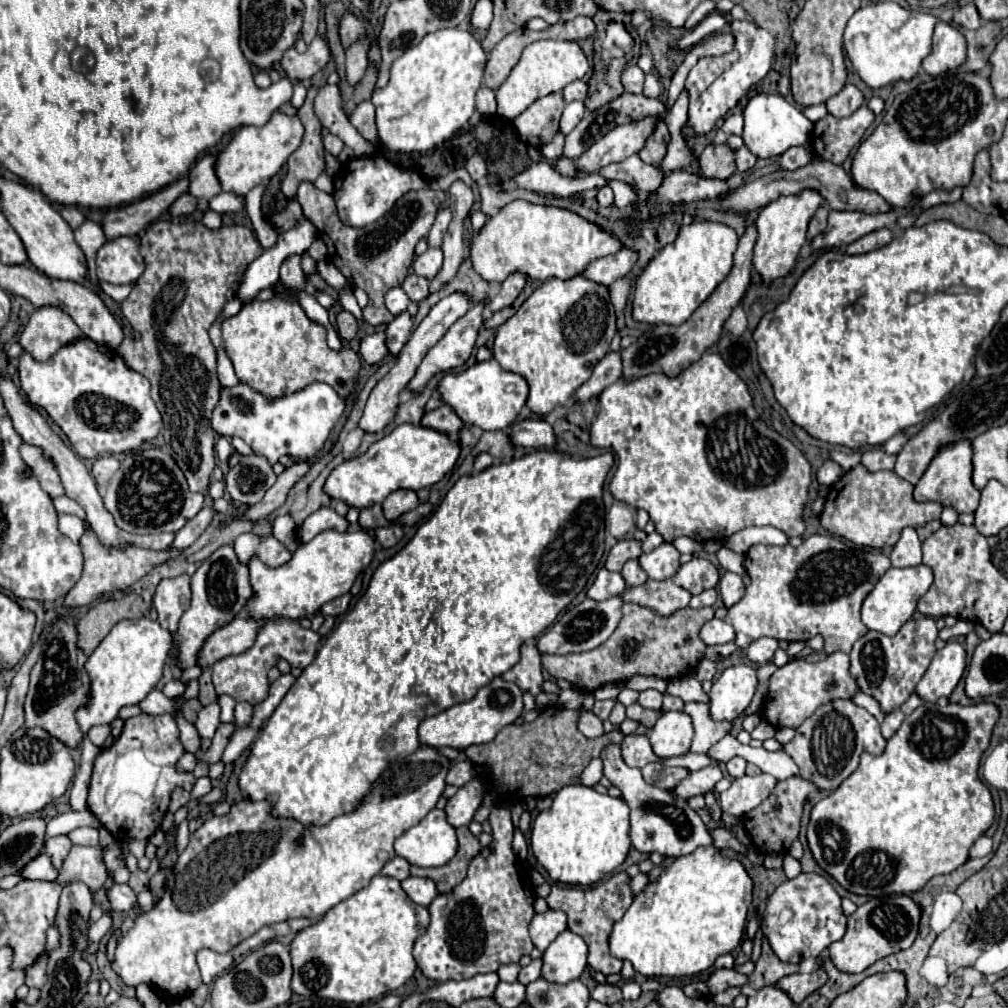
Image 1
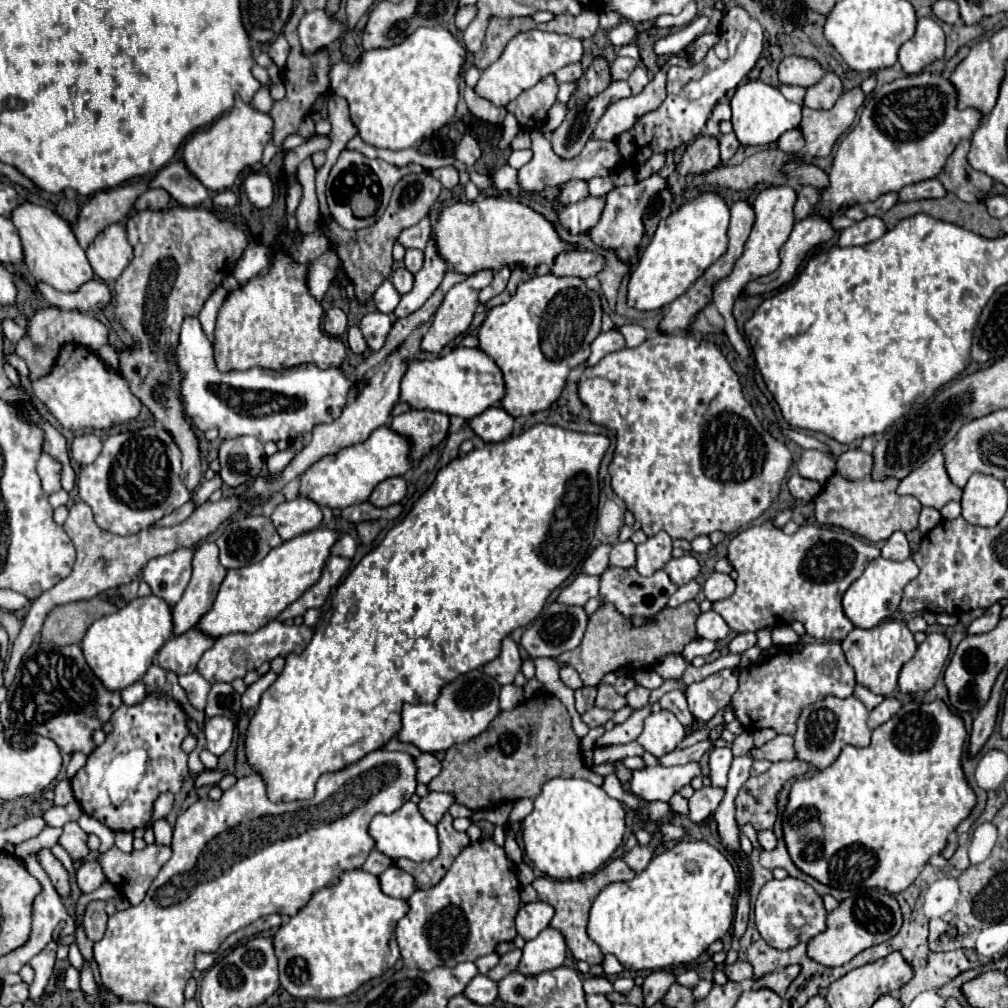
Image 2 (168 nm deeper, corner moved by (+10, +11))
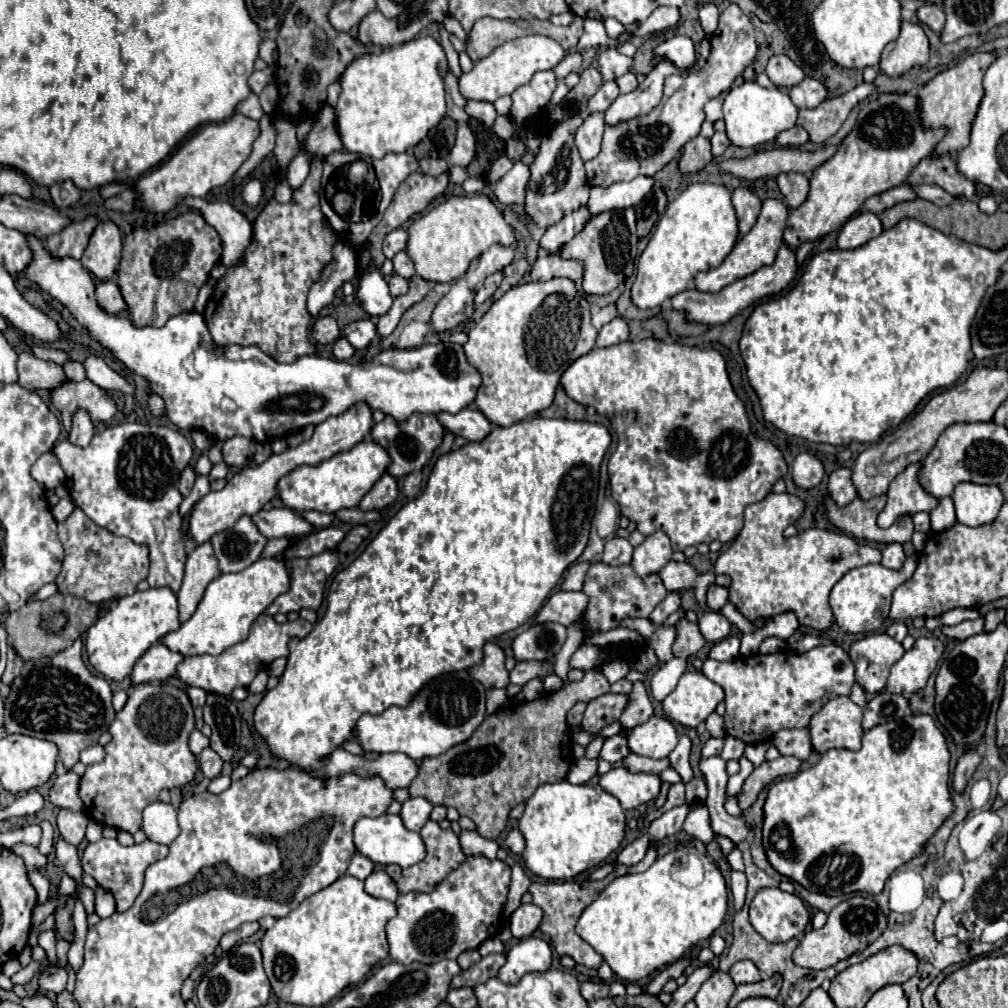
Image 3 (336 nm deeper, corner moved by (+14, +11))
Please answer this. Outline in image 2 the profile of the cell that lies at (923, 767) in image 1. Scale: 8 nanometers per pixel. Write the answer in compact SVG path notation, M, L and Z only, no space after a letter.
M934 700L930 704L924 702L908 702L902 706L902 710L888 720L886 724L878 726L872 732L872 744L866 748L854 748L854 746L844 746L840 756L824 770L816 772L810 778L802 778L796 780L790 788L788 794L788 804L784 808L782 814L782 832L784 832L784 842L788 848L788 854L792 858L792 862L808 876L816 878L818 882L838 888L838 890L858 890L858 888L884 888L890 894L902 892L906 890L914 878L920 874L920 870L928 864L928 860L938 854L946 842L948 842L948 834L954 832L954 828L970 814L970 810L976 804L976 796L972 792L972 788L966 782L966 776L962 772L960 760L962 760L962 752L964 752L964 742L966 742L966 730L962 724L962 718L952 714L950 708L942 702L942 700Z

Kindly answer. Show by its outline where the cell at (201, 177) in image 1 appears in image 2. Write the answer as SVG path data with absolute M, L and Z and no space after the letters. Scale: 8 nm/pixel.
M180 160L164 166L154 178L150 178L148 186L164 188L178 204L188 206L188 208L200 204L200 202L194 202L196 196L202 196L202 200L206 198L204 186L184 168L184 164Z

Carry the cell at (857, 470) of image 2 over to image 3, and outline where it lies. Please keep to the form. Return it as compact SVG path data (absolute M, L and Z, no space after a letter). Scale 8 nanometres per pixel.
M836 468L830 474L828 482L828 494L836 500L836 504L844 506L856 498L856 488L852 484L852 470L850 468Z

